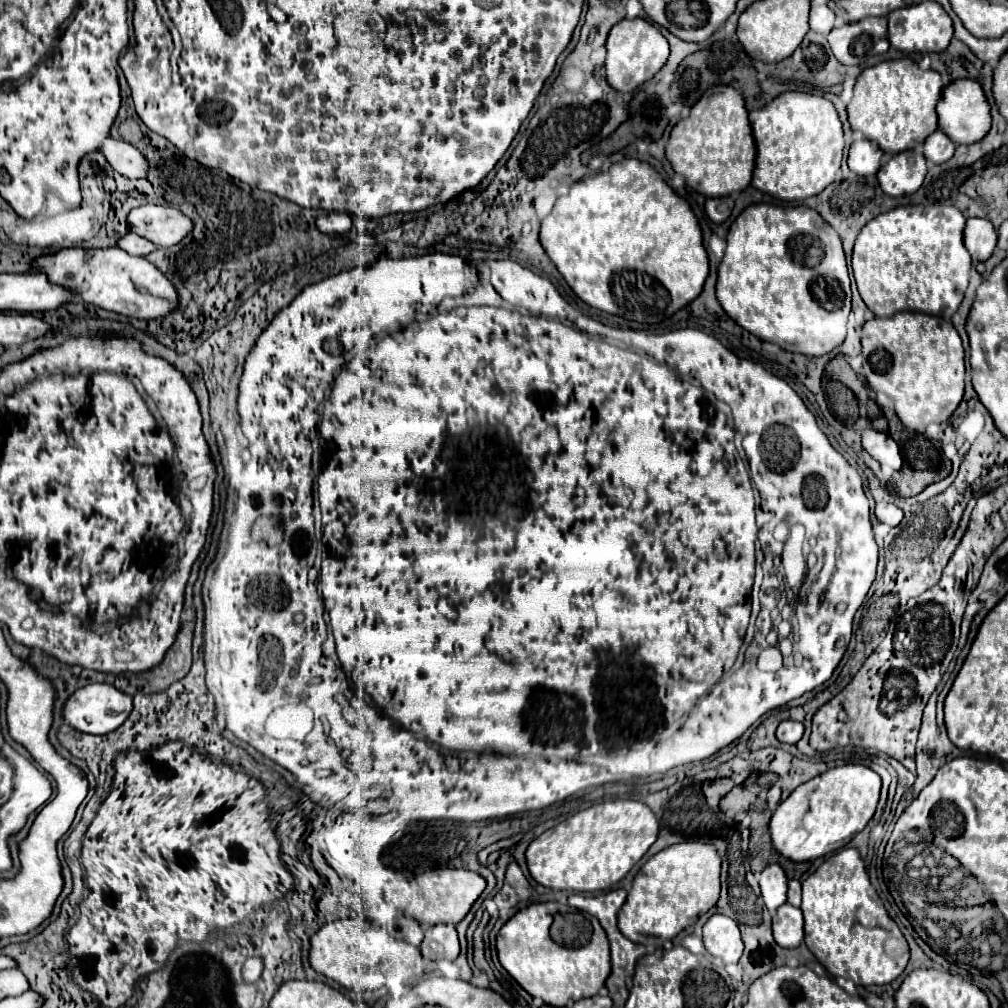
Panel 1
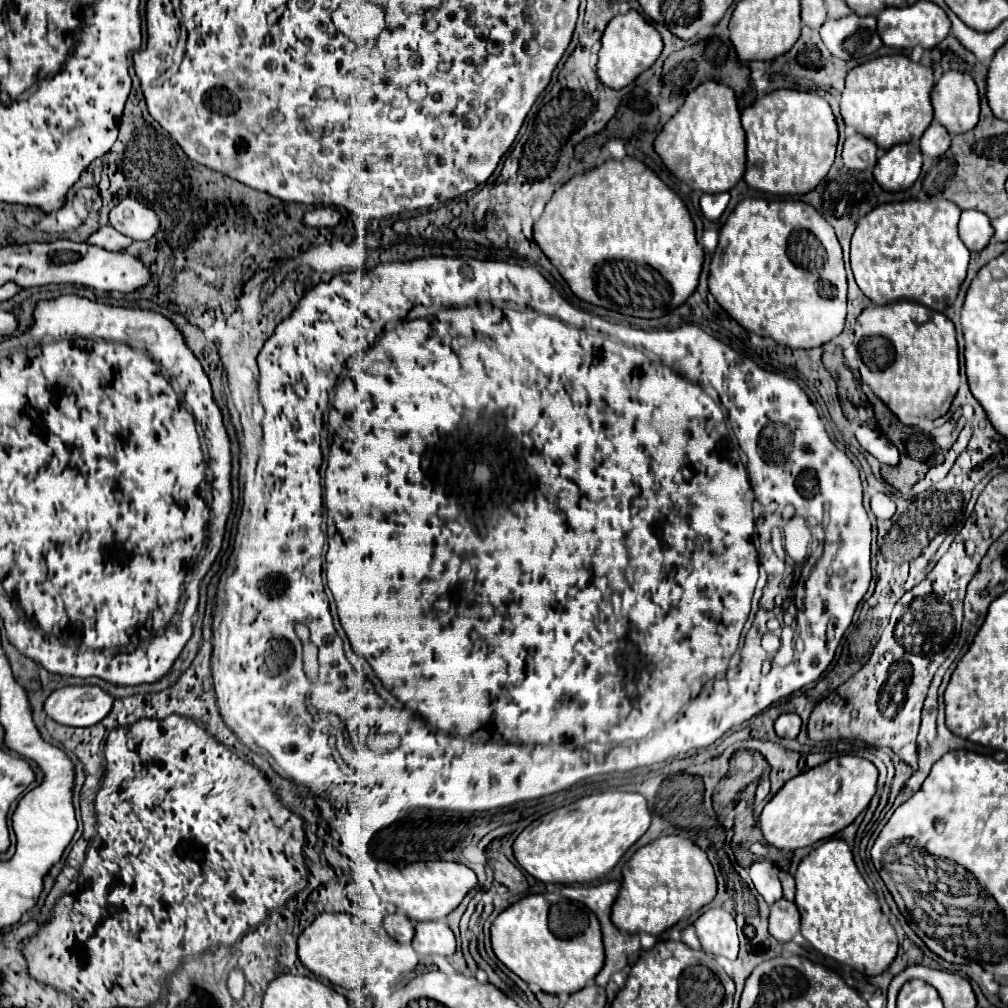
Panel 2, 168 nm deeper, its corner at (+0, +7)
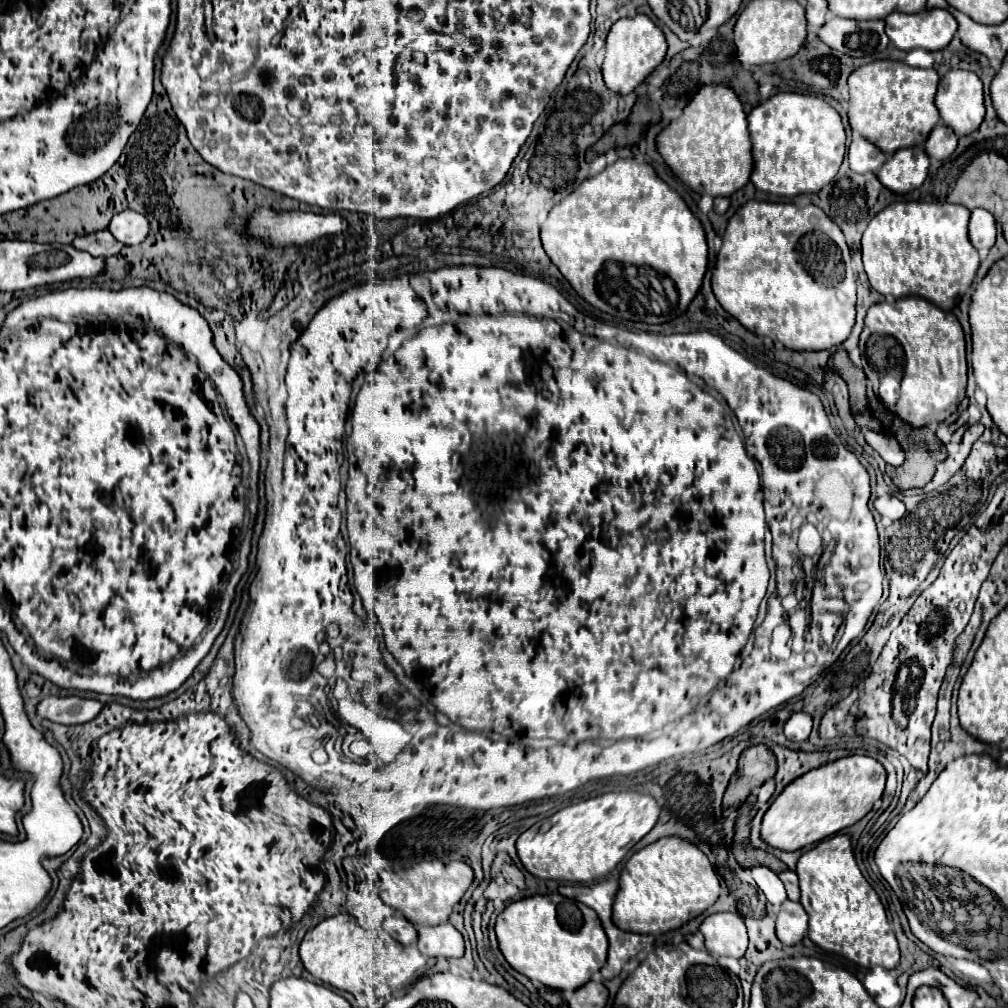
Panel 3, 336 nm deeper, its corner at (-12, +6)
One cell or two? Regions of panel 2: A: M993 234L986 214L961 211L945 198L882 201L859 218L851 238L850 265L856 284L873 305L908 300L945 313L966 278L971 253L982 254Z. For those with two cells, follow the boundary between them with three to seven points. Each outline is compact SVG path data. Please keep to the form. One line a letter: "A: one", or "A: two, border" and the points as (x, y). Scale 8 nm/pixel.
A: two, border (961, 211), (957, 231), (961, 241), (970, 253)

